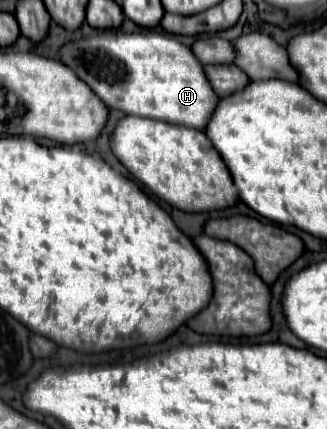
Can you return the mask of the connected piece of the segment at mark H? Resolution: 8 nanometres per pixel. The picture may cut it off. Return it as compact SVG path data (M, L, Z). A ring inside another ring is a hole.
M104 30L104 38L102 34L88 36L76 42L76 46L60 46L58 54L62 64L84 80L106 106L124 114L150 116L170 124L204 130L218 100L192 50L154 30L140 30L134 34Z

